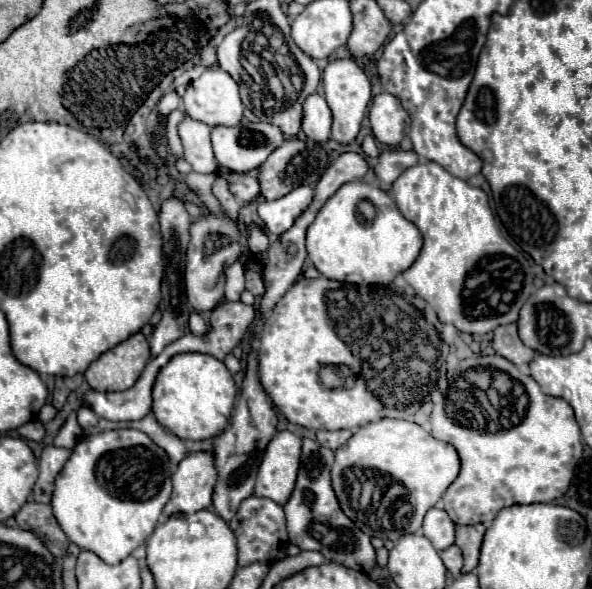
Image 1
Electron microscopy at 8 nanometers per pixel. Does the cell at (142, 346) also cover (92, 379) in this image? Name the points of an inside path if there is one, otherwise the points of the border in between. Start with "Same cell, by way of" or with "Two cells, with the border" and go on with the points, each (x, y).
Same cell, by way of (119, 367)

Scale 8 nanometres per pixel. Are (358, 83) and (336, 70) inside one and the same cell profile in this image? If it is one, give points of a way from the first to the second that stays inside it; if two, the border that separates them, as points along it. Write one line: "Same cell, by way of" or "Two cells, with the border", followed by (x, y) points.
Same cell, by way of (347, 75)

